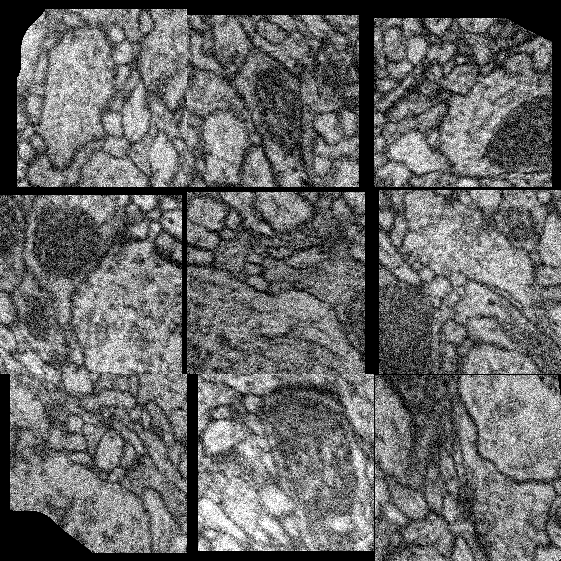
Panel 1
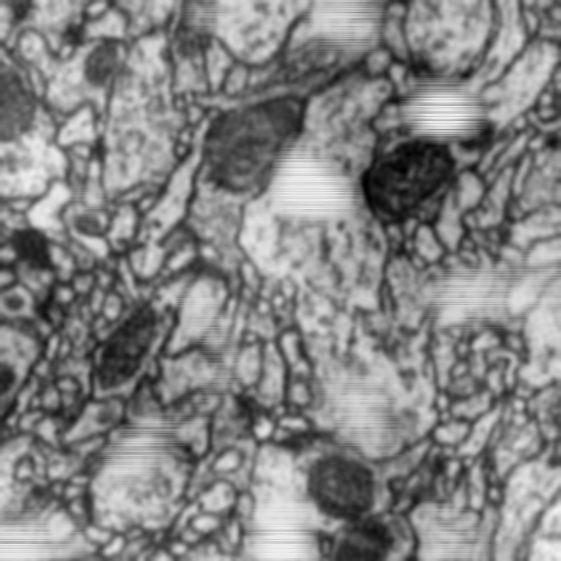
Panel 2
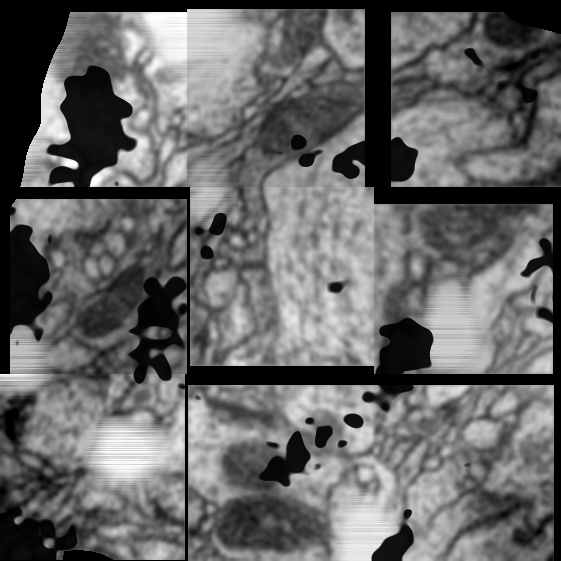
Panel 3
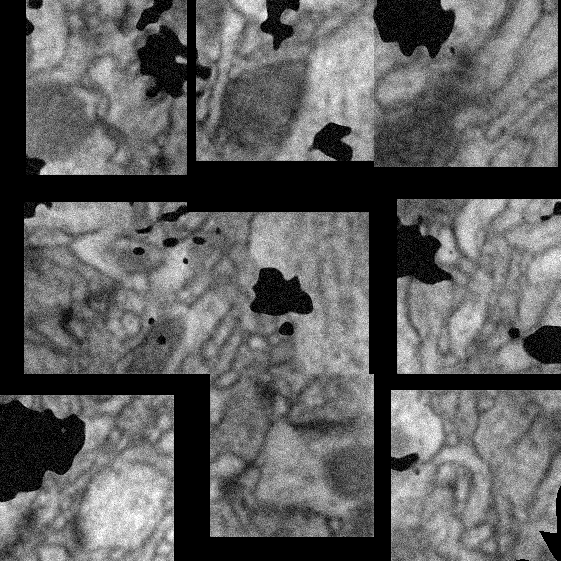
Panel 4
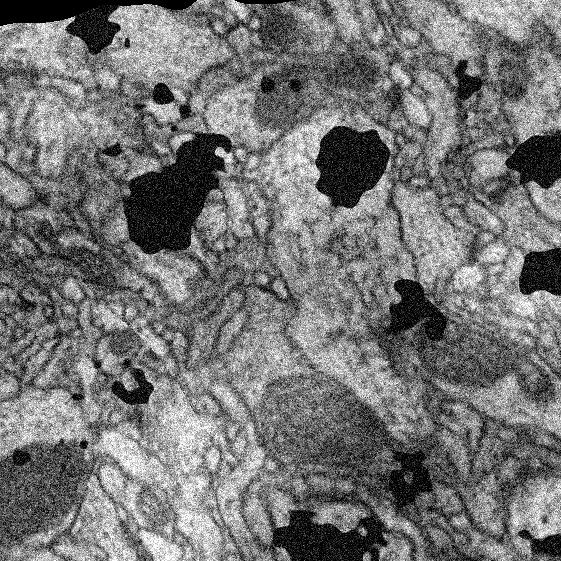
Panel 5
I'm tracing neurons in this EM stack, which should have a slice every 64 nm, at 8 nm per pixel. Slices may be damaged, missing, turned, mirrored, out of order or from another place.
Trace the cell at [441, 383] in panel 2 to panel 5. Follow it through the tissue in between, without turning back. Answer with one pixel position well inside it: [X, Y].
[438, 245]

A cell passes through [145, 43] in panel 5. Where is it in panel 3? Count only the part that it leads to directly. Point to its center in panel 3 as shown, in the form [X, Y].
[92, 491]

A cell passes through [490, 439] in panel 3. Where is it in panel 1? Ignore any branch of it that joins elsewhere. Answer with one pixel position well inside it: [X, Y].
[108, 456]

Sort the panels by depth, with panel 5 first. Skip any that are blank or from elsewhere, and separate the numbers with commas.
5, 1, 2, 4, 3

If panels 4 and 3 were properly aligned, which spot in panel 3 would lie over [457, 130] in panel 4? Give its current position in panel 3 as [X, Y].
[513, 229]

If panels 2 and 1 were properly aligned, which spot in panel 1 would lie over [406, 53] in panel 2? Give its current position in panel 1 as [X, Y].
[419, 538]

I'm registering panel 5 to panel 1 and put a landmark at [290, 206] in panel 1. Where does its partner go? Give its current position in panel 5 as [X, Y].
[184, 291]

